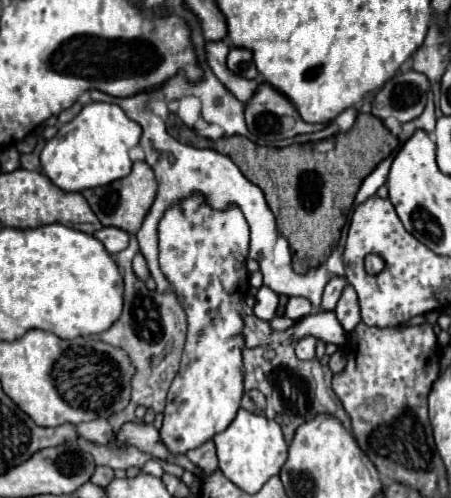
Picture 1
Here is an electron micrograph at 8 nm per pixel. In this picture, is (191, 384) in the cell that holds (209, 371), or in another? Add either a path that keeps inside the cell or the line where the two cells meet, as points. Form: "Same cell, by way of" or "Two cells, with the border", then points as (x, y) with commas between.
Same cell, by way of (207, 382)

